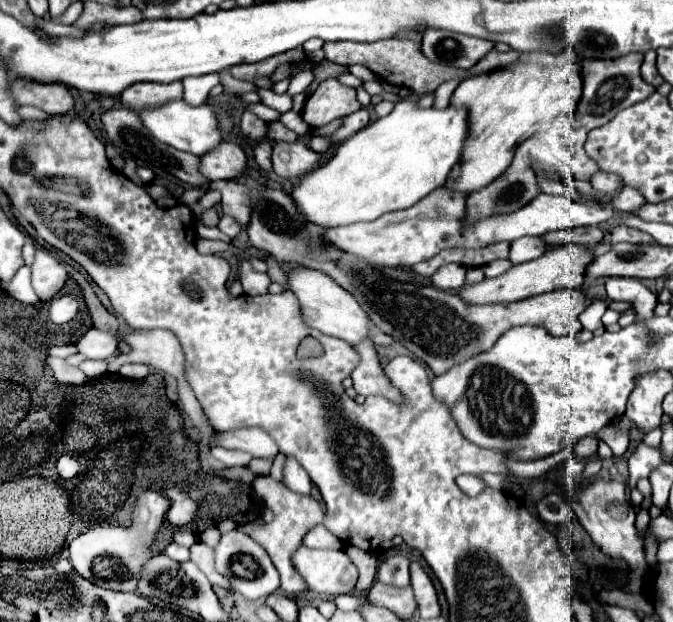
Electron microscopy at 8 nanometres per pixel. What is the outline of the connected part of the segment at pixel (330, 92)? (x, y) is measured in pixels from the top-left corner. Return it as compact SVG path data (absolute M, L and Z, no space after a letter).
M326 80L318 86L318 90L308 96L306 106L302 110L302 118L312 126L326 126L334 118L348 116L360 108L356 100L356 90L346 88L336 80Z

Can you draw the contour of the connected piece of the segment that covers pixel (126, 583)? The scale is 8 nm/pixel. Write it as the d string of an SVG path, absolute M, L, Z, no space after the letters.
M146 490L134 508L134 524L130 528L96 526L80 534L76 540L68 544L68 560L74 572L78 572L82 578L90 580L96 586L102 586L108 590L132 592L140 578L142 564L156 554L152 550L152 544L168 508L170 508L170 502L164 494Z

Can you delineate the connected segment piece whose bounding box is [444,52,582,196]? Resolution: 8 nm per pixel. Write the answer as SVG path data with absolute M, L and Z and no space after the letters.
M524 52L514 66L462 80L452 94L450 106L466 110L468 138L462 148L462 158L448 174L444 188L468 196L488 186L510 166L516 146L556 116L572 112L580 94L582 80L574 52Z

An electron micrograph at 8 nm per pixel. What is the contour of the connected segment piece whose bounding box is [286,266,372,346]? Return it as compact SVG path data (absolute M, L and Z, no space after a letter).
M304 266L290 270L286 276L288 276L288 288L298 296L304 322L310 328L316 328L328 336L346 340L352 346L360 344L360 340L372 338L372 322L368 322L366 312L360 308L360 304L356 304L356 298L344 288L340 288L330 276Z

